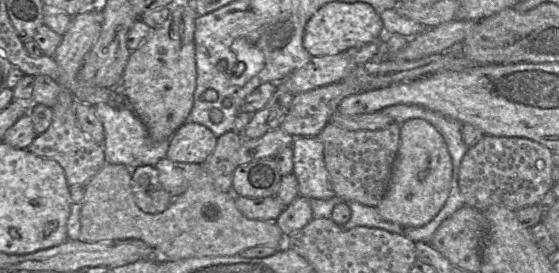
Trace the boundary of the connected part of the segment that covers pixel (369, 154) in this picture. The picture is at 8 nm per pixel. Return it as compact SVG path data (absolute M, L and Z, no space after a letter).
M329 123L318 135L324 146L324 162L335 196L377 207L391 179L393 163L400 146L401 128L397 123L380 130L351 131Z

